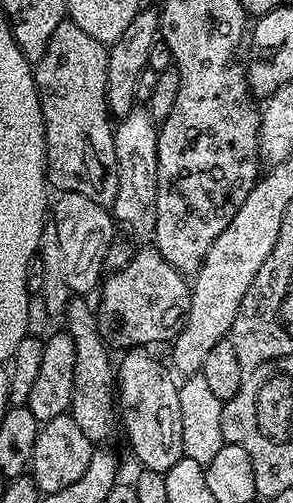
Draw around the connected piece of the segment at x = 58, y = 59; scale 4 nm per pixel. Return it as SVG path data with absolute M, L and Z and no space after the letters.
M68 17L51 33L47 53L35 64L45 118L45 173L50 188L83 193L95 205L112 208L119 193L114 124L105 100L109 47L83 33Z

